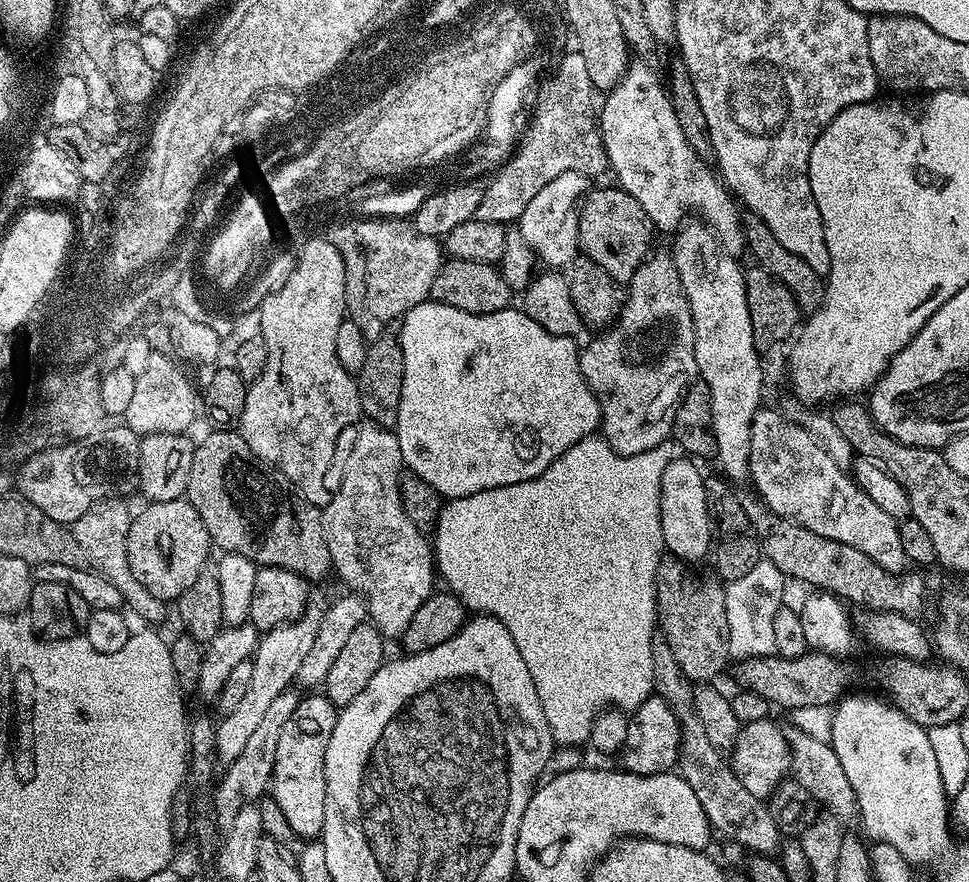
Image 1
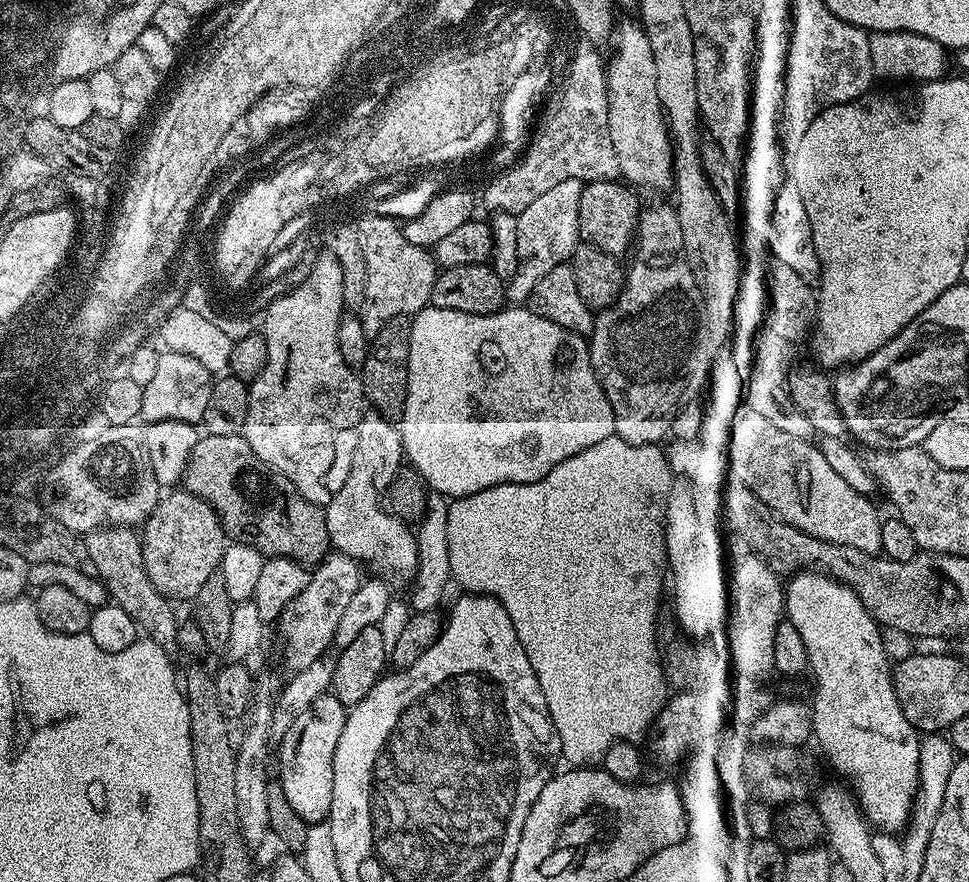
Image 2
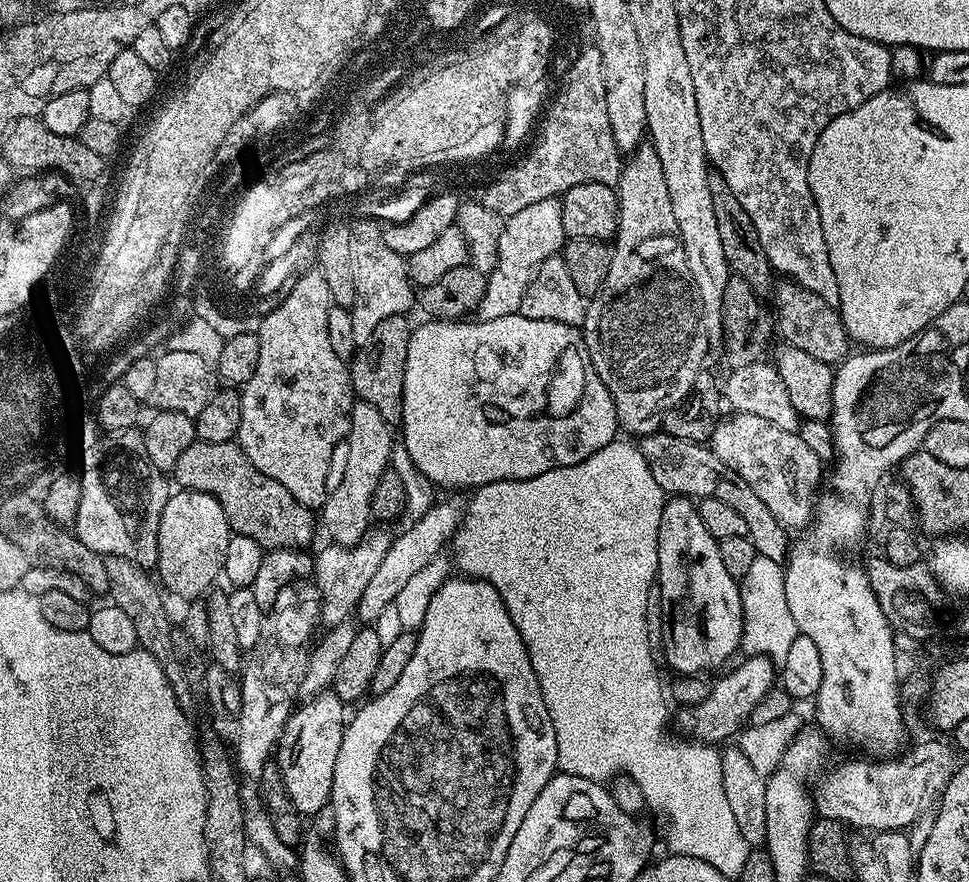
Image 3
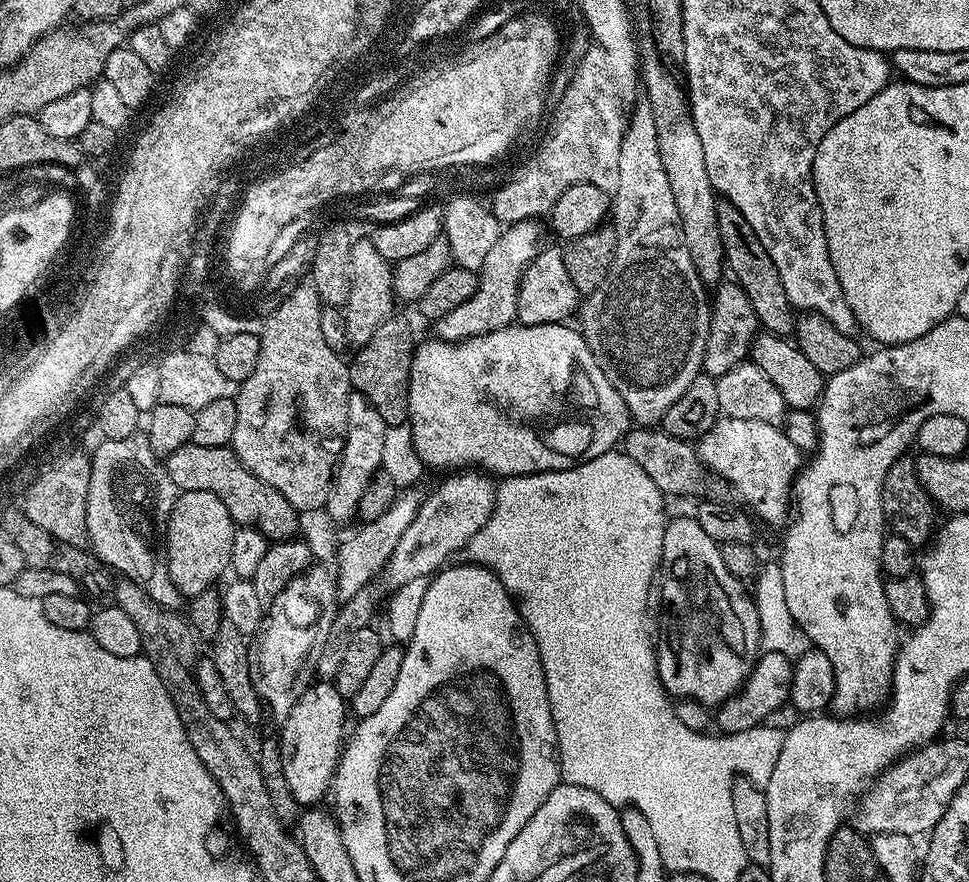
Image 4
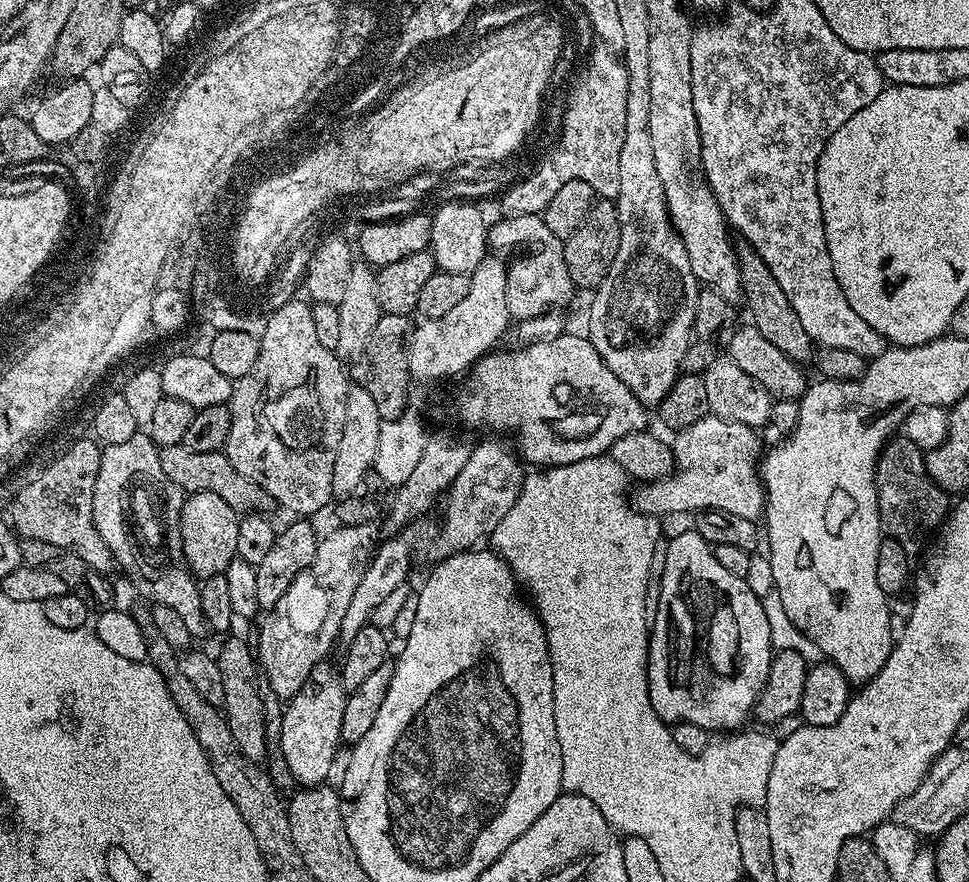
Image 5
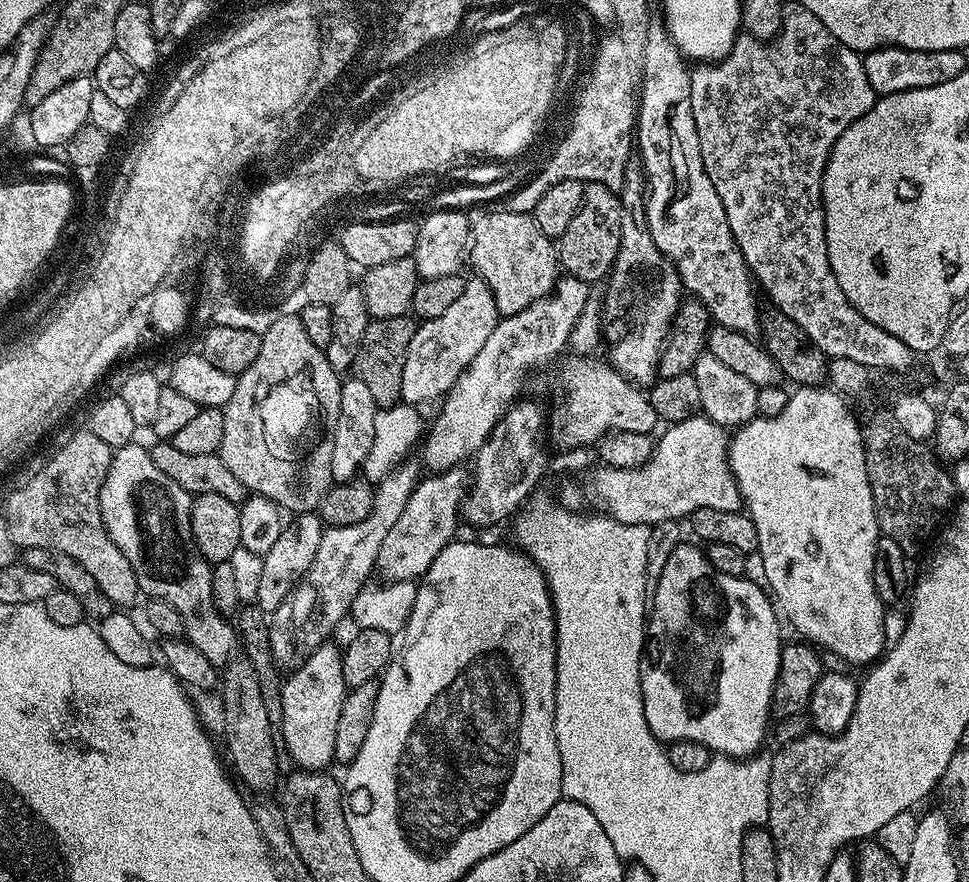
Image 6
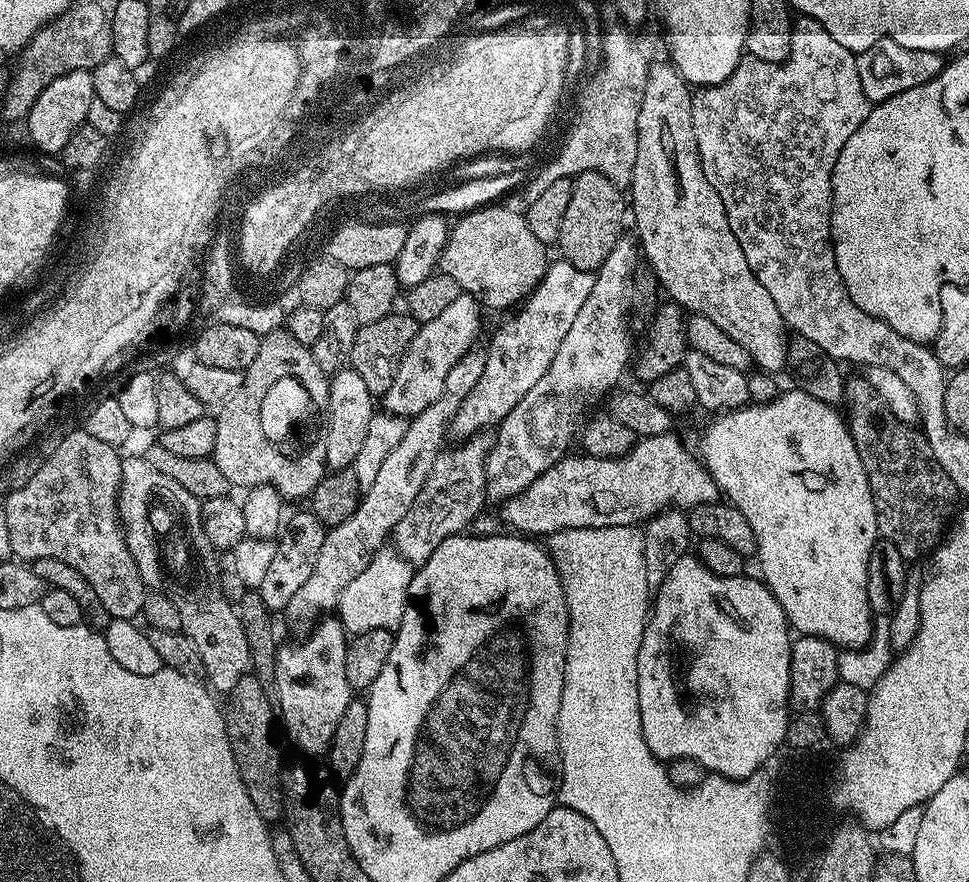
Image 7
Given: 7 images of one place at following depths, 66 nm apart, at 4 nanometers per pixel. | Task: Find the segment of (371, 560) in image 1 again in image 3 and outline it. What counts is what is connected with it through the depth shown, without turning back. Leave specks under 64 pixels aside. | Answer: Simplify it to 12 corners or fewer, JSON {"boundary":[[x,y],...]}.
{"boundary":[[352,405],[344,473],[322,509],[338,544],[373,523],[372,499],[392,462],[393,425]]}

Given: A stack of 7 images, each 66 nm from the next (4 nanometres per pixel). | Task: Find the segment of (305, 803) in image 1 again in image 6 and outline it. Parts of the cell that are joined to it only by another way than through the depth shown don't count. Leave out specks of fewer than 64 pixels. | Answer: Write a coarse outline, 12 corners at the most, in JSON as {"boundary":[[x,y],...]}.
{"boundary":[[332,642],[283,681],[282,748],[297,769],[334,760],[346,685]]}

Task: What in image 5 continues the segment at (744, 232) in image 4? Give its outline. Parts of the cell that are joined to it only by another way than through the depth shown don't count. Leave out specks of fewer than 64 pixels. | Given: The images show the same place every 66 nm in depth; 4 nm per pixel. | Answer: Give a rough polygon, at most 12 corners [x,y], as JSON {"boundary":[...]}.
{"boundary":[[737,239],[740,291],[751,327],[791,360],[814,342],[770,266]]}

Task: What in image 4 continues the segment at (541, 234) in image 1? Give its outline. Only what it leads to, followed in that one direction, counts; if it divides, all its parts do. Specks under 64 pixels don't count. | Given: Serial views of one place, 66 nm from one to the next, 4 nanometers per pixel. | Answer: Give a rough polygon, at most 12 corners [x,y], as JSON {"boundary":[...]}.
{"boundary":[[536,220],[507,225],[474,294],[435,321],[449,342],[516,320],[520,279],[542,247]]}

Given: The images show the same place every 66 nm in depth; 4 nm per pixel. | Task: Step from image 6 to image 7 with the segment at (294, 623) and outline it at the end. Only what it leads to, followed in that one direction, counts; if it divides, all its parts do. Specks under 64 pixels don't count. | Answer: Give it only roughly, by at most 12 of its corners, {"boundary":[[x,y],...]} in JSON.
{"boundary":[[467,352],[407,421],[346,522],[325,531],[286,616],[331,613],[414,506],[482,376]]}

